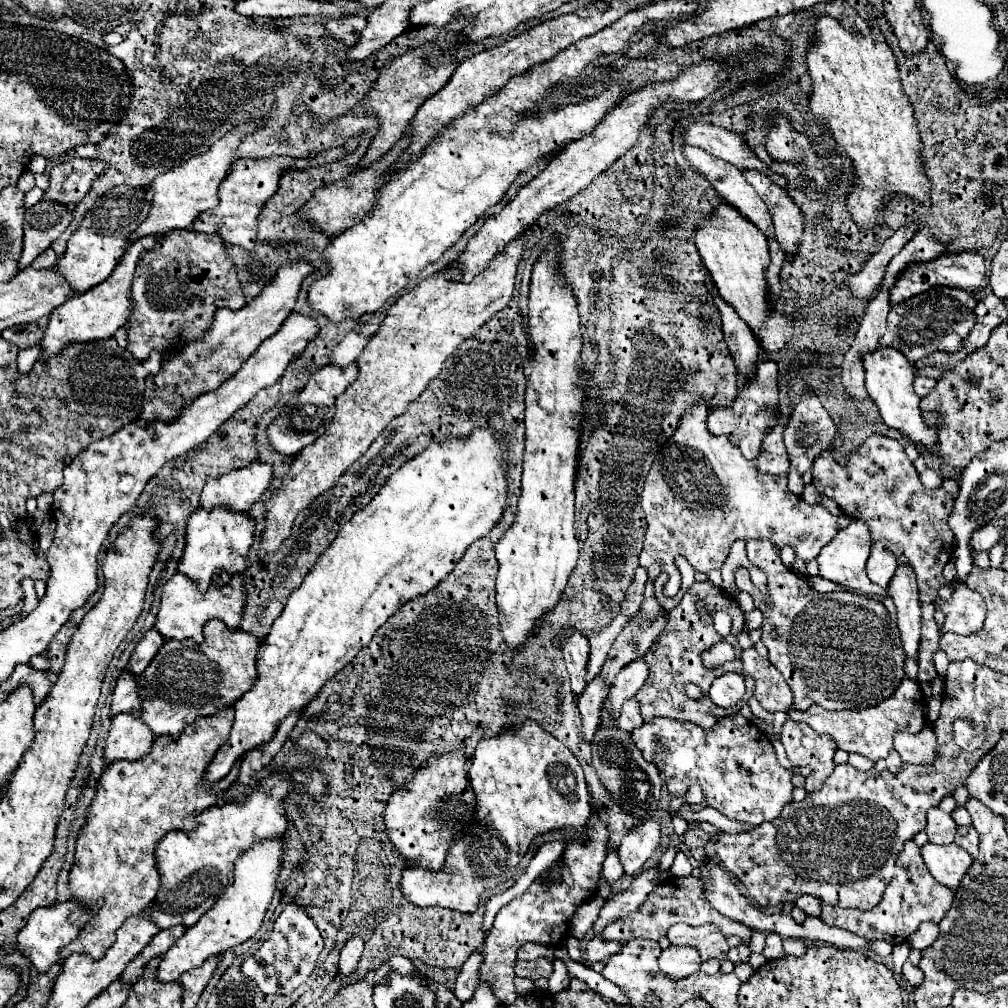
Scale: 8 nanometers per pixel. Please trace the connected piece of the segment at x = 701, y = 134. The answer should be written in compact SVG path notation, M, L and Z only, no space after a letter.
M694 122L688 128L684 128L684 142L690 146L698 146L698 148L710 152L712 156L722 158L722 160L734 164L736 168L760 168L760 170L768 172L768 176L772 176L772 180L776 180L776 184L780 184L780 186L786 184L782 176L776 176L764 162L760 162L756 158L756 154L748 148L744 136L730 132L722 126Z

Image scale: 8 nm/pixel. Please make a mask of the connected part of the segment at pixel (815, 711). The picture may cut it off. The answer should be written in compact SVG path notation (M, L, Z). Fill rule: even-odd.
M904 676L902 684L896 688L896 692L888 700L884 700L884 702L872 706L872 708L866 708L866 710L830 712L830 710L824 710L820 706L810 706L804 712L790 708L790 712L786 712L786 714L788 714L788 718L792 718L796 722L804 720L806 724L810 724L820 734L830 734L840 750L858 752L858 754L870 758L872 762L886 758L888 752L894 748L892 746L892 734L894 732L898 732L898 730L920 732L920 728L924 728L924 724L926 724L924 694L922 694L918 682L908 678L908 676Z

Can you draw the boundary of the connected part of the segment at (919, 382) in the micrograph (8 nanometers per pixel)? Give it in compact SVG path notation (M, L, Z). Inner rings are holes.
M916 378L914 380L914 390L916 390L918 396L924 398L934 388L934 384L936 384L936 380L932 380L932 378Z

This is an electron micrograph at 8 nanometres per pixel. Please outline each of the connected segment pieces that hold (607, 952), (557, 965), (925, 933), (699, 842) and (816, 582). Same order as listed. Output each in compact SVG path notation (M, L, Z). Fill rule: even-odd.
M600 936L592 938L584 950L586 958L584 958L584 966L592 966L594 962L606 962L610 956L614 956L620 950L620 944L614 942L606 942Z
M556 958L554 962L552 962L552 966L554 966L554 972L552 972L552 976L548 978L548 982L550 982L550 992L560 992L560 990L564 990L564 988L568 988L568 980L570 980L570 974L568 974L568 968L566 968L566 962L564 960L560 960L560 958Z
M924 922L920 924L920 928L916 930L914 936L910 936L910 946L916 948L916 950L924 950L928 948L938 936L938 924L932 924L932 922Z
M690 828L690 830L684 832L682 840L684 840L684 844L686 844L690 850L694 850L694 848L704 846L704 844L710 840L710 834L706 834L706 832L700 830L700 828Z
M814 576L814 578L808 578L808 580L812 582L812 588L816 588L816 590L820 590L820 592L834 592L834 590L844 588L844 586L836 584L836 582L830 582L830 580L822 578L822 576Z

